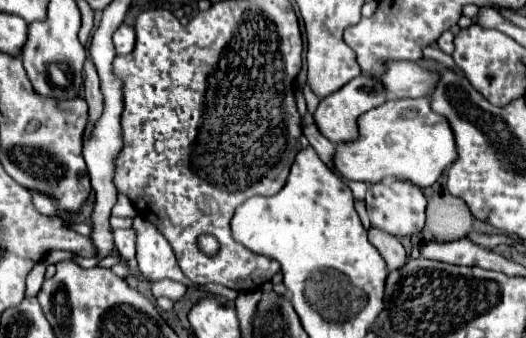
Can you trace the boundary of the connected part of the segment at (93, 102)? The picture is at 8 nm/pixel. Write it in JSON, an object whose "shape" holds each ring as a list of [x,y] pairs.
{"shape":[[[86,59],[84,63],[84,99],[90,107],[90,123],[88,129],[84,131],[84,135],[90,135],[90,129],[94,125],[94,121],[102,115],[102,93],[100,93],[100,79],[96,73],[96,67],[90,59]]]}

